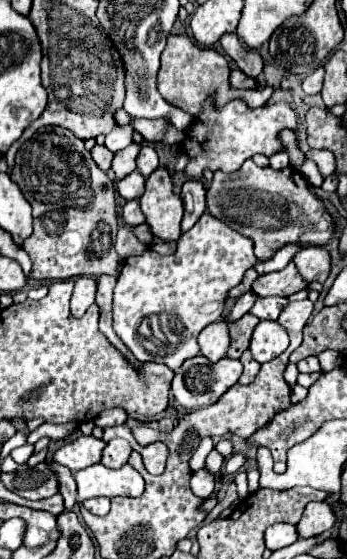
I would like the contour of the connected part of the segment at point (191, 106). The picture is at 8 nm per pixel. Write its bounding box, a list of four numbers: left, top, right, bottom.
[157,35,273,117]

